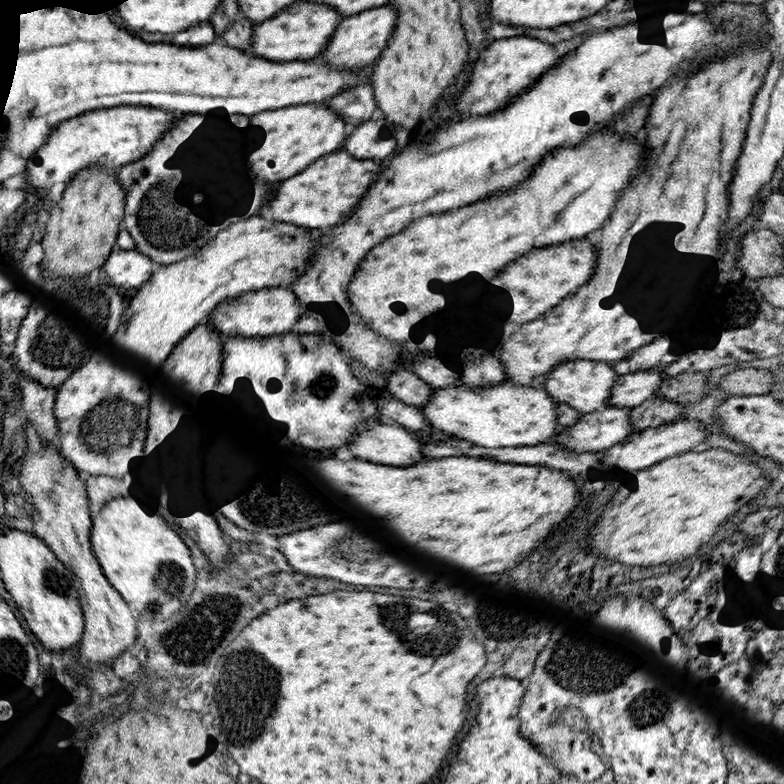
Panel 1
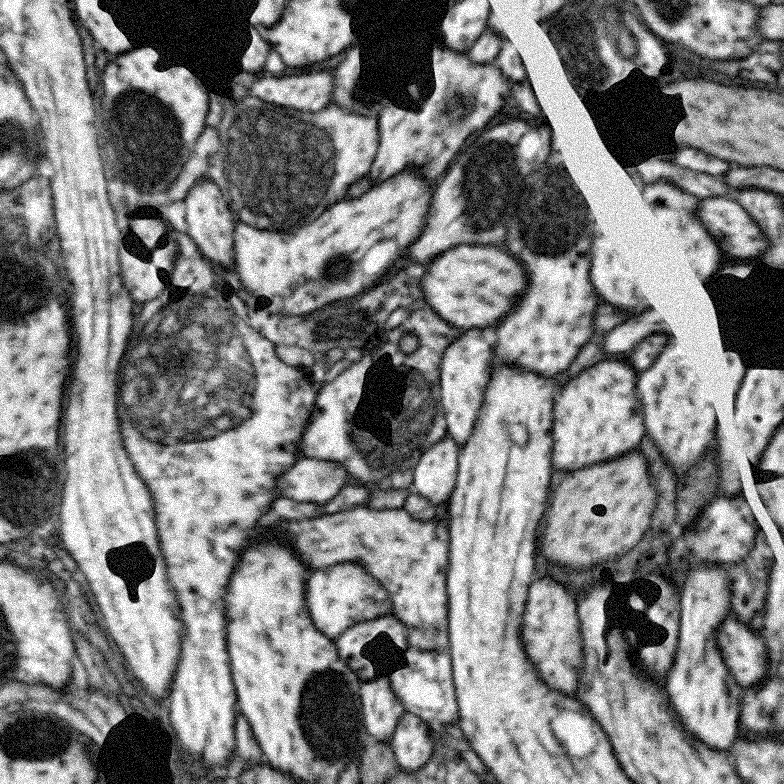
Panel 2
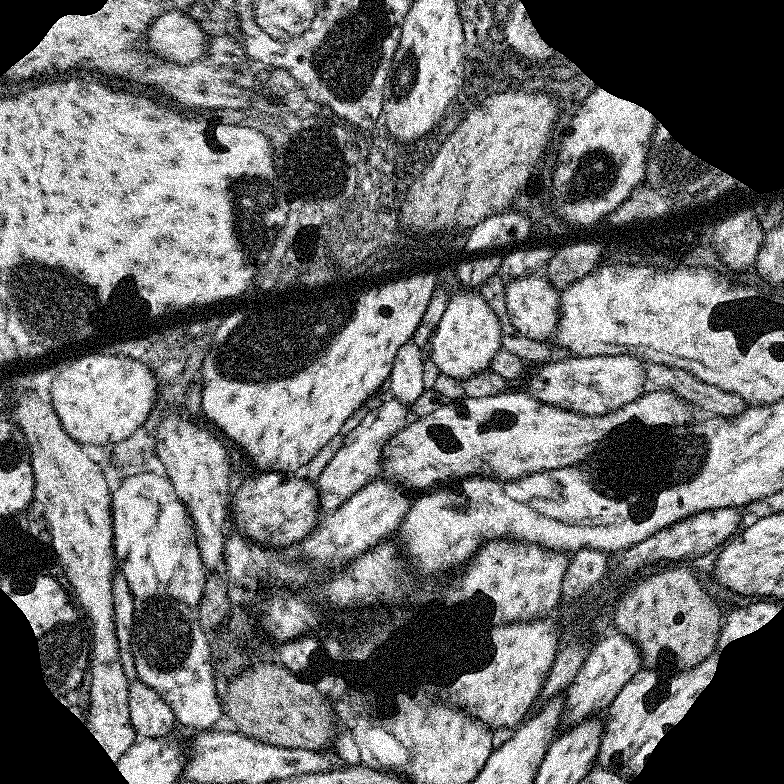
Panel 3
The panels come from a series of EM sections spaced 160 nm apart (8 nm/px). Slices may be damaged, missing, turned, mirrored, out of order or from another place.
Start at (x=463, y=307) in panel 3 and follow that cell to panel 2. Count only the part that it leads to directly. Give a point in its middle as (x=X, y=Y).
(x=340, y=594)

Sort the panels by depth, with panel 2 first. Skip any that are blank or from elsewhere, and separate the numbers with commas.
2, 1, 3

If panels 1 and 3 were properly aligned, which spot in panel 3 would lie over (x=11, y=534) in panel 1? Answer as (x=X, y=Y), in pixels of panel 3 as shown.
(x=9, y=506)

